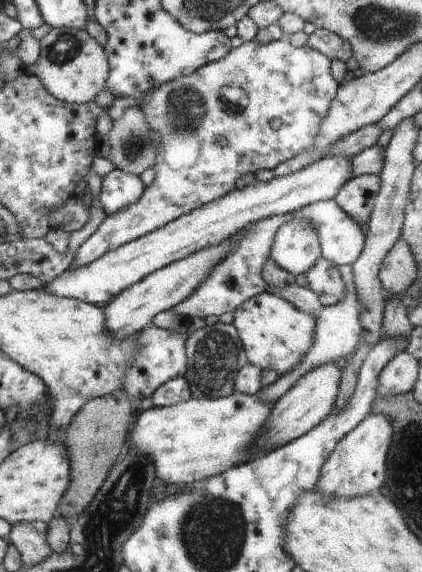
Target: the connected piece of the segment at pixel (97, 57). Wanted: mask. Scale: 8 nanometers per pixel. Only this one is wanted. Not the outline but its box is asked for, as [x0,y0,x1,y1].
[29,28,110,105]

